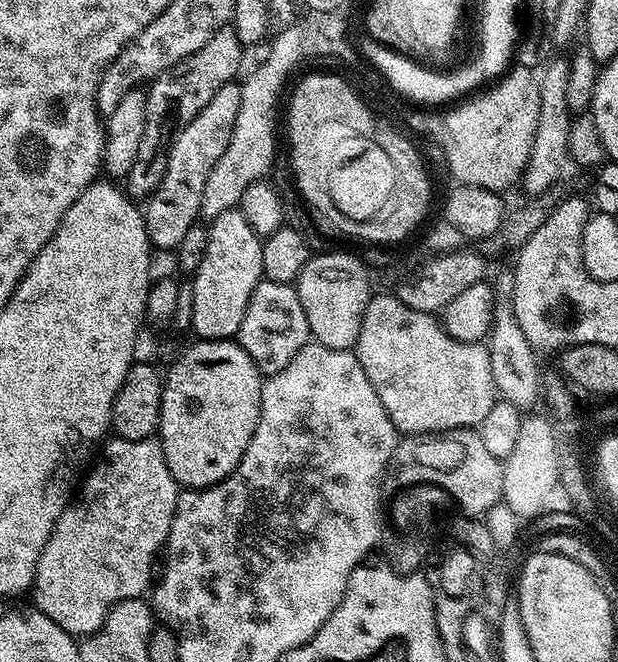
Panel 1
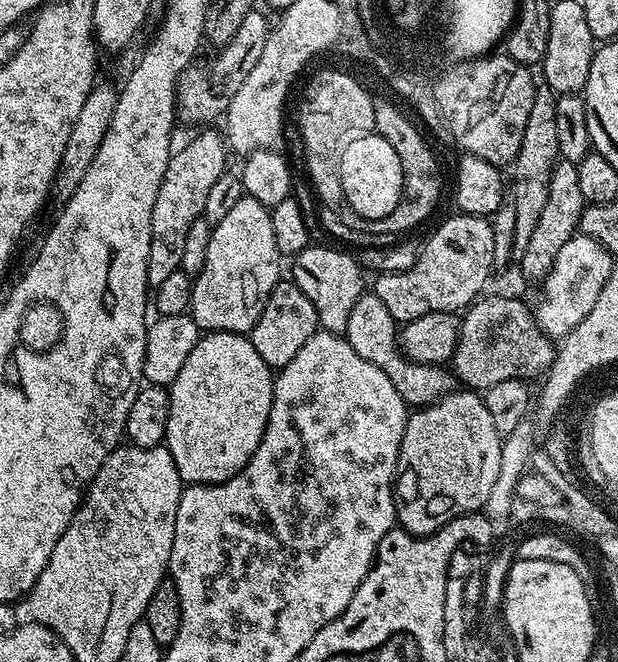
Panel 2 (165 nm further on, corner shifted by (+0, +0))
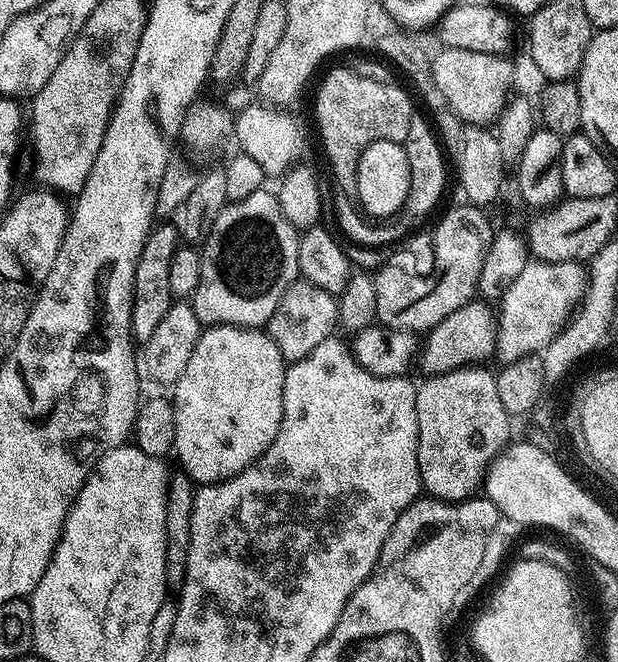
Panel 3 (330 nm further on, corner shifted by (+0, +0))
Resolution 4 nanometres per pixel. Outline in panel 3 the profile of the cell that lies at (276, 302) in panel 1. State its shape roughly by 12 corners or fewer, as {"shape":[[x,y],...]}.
{"shape":[[296,279],[266,331],[284,361],[337,331],[333,293]]}

